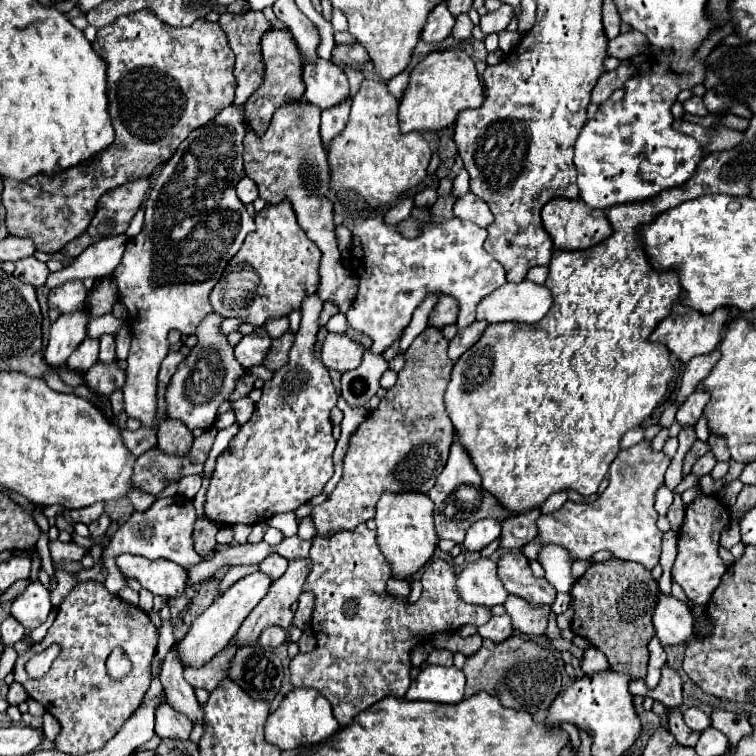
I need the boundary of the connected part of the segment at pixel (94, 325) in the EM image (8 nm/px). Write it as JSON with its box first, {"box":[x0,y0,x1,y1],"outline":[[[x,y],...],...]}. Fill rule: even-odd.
{"box":[87,313,124,339],"outline":[[[111,313],[101,317],[92,317],[89,315],[89,324],[87,324],[87,336],[99,339],[104,334],[113,334],[123,326],[124,320],[115,318]]]}

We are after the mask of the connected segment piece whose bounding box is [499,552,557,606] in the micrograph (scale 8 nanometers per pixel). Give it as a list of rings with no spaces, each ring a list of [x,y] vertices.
[[[507,552],[499,560],[499,578],[509,594],[521,596],[531,604],[553,604],[555,588],[545,578],[535,578],[531,574],[529,562],[521,552]]]

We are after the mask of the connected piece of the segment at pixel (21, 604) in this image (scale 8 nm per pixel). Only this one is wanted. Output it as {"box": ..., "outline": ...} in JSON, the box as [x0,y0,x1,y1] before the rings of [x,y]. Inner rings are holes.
{"box":[11,582,51,632],"outline":[[[31,582],[23,594],[13,600],[11,616],[19,618],[27,632],[35,630],[39,624],[47,620],[51,612],[49,590],[41,582]]]}

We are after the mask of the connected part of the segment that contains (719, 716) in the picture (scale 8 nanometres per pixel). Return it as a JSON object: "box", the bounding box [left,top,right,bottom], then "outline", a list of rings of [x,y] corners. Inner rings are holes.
{"box":[711,710,751,746],"outline":[[[713,710],[711,712],[711,726],[717,728],[719,732],[723,732],[731,746],[735,746],[743,736],[751,734],[751,724],[745,716],[739,716],[739,714],[733,714],[733,712],[727,712],[727,710]]]}

